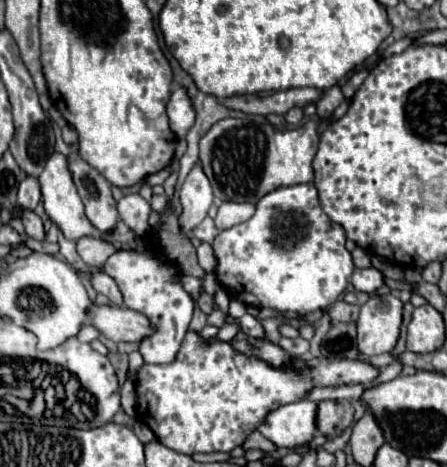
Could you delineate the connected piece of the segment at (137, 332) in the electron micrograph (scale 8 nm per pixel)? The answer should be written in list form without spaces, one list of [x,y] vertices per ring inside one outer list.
[[[90,305],[88,315],[92,315],[92,325],[112,341],[134,341],[138,343],[152,333],[150,321],[132,309],[116,305]]]

